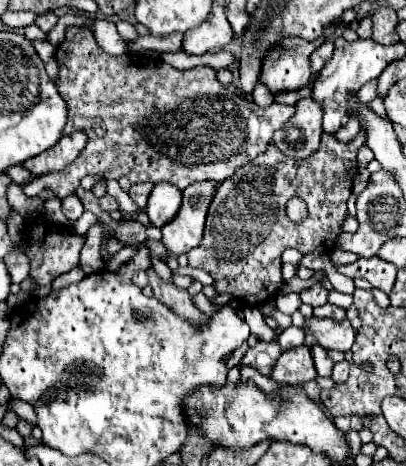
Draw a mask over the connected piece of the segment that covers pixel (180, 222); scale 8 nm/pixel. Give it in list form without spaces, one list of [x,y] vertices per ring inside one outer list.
[[[208,180],[192,184],[182,192],[184,200],[180,212],[172,222],[168,222],[168,226],[162,228],[162,244],[170,256],[178,258],[180,254],[188,254],[200,244],[206,212],[214,190],[216,182]]]

